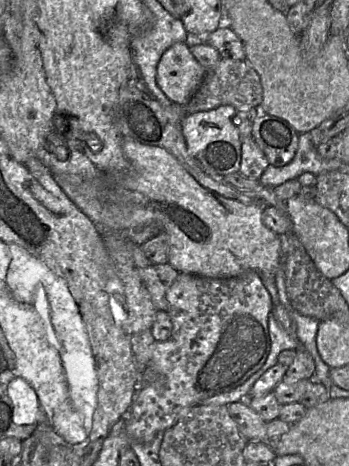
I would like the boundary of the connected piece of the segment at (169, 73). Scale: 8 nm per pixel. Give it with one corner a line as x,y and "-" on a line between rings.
176,42
162,55
157,83
167,98
186,105
201,85
207,70
196,60
186,42

